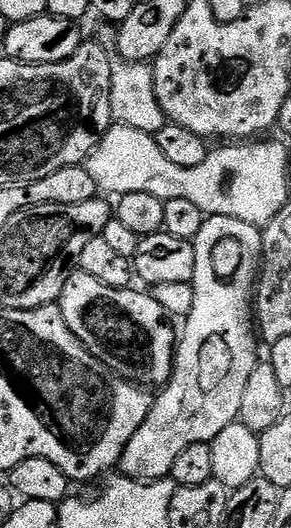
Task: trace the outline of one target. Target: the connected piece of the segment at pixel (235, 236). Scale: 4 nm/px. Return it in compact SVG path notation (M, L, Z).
M208 216L203 228L193 240L195 249L195 277L193 292L195 305L191 313L184 316L185 335L180 336L173 356L173 375L169 382L156 392L153 408L147 413L143 425L135 429L135 437L125 450L119 464L122 472L144 476L148 469L153 479L163 479L173 474L175 460L187 445L212 443L227 425L238 422L243 405L243 393L247 390L247 377L257 368L257 343L259 335L255 330L255 290L262 257L262 230L248 225L238 218Z

